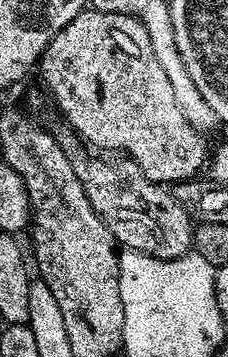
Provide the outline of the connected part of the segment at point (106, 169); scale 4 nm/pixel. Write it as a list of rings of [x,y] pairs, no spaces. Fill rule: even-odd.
[[[119,158],[116,164],[95,160],[91,169],[78,169],[80,180],[89,181],[87,197],[93,210],[103,219],[124,249],[146,252],[153,258],[176,260],[193,248],[193,221],[164,185],[156,184],[130,158]]]

